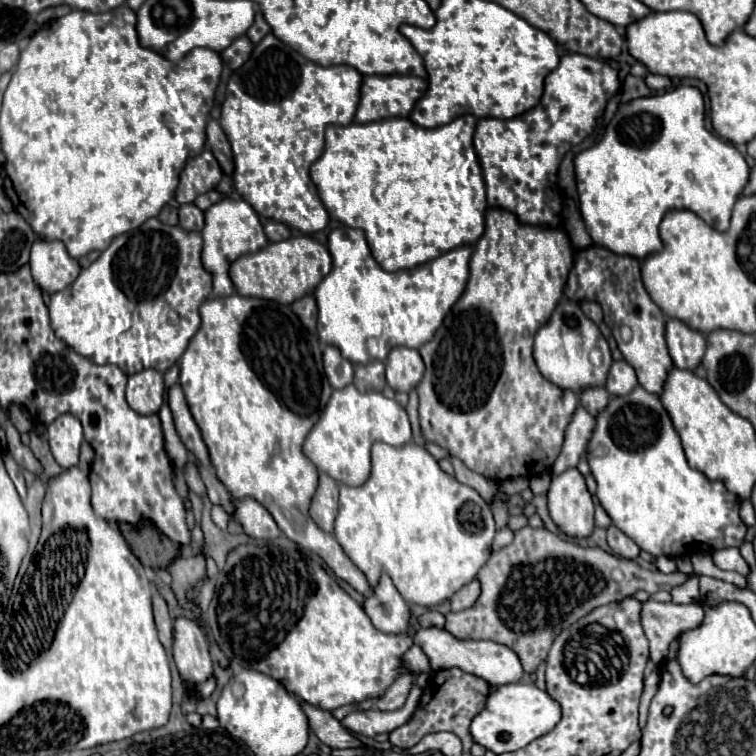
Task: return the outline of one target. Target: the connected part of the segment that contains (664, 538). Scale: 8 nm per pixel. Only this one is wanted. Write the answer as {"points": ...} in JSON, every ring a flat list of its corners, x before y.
{"points":[[641,385,627,397,613,397,607,409,597,415,597,427,585,455,597,481,599,503,609,513,613,525,631,537,643,551,657,557,683,557,697,549,713,553,739,547,745,541,747,525,739,517,739,497,727,491,723,483,709,481,701,471,689,467,681,439,661,399,641,389]]}

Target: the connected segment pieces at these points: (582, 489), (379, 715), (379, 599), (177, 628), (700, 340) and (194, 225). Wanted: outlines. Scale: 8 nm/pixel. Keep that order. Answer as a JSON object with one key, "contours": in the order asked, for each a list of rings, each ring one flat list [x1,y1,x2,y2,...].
{"contours":[[[577,467,551,479,547,493,551,519,571,537,587,537,593,523,593,497]],[[413,685,403,709,397,709,397,711,353,711,341,723,349,731,353,731,357,735,365,735,365,737,375,737,379,733,391,733,397,727,405,725,413,717,421,696,422,690,417,685]],[[381,573,379,583,371,587,375,595,367,595,363,609,371,623,383,633,401,633,409,629,409,605,395,589,389,575]],[[177,617,173,623,173,661,181,679,189,685,203,683,213,675,213,661,209,647,197,621]],[[667,319,665,337,675,367,693,371,705,353,705,335,679,319]],[[193,203,191,205,181,205,179,207,179,225,187,231,201,231,205,227,205,215]]]}

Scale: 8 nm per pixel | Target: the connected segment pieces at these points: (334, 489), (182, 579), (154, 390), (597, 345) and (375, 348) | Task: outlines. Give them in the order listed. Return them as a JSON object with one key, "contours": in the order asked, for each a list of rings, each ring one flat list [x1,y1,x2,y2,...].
{"contours":[[[327,473,319,475,319,487,311,501,311,519,327,533,333,533,333,523,339,509,339,483]],[[203,555,189,557,189,559,183,559,183,557,181,559,175,559,169,565,169,573,173,577,171,587,173,587,179,603,181,605,187,605,185,591,187,591,189,585,197,583,203,577,203,573,205,573,205,559,203,559]],[[155,369,135,373,128,378,125,397,139,415,155,415,163,405,163,375]],[[565,301,557,305,547,325,543,325,535,335,535,347,533,347,535,363,541,371,541,375,557,385,559,389,569,389,573,393,581,393,589,387,601,387,607,381,607,373,613,365,611,349,601,335,599,327,583,315,579,305,575,301]],[[335,229,327,247,333,257,333,269,315,289,319,307,317,331,323,343,337,345,341,355,355,365,375,359,385,361,389,351,399,345,419,349,425,341,431,341,469,279,469,245,451,249,415,269,395,273,379,267,361,229]]]}

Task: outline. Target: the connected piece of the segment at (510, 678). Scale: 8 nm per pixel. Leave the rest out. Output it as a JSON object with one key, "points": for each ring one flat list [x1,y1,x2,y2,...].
{"points":[[425,627,425,629,417,629,413,635,415,645,419,645,423,649,423,653,427,655,431,669,433,671,441,671,441,669,451,669,451,667,459,667,465,673,477,675,481,679,485,679,487,683,495,683,495,685,507,685,507,683,517,683,523,677,523,667,519,657,505,645,499,645,495,641,473,641,473,639,457,639,453,637,447,629,441,627]]}

